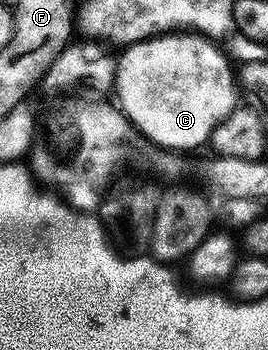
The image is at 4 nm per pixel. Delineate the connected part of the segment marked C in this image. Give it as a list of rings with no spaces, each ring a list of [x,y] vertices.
[[[172,32],[157,38],[147,38],[144,42],[133,42],[118,55],[115,68],[113,90],[119,93],[117,105],[132,127],[144,139],[156,142],[159,148],[167,152],[191,150],[208,141],[211,133],[234,112],[237,105],[237,78],[232,63],[214,41],[194,32]]]

